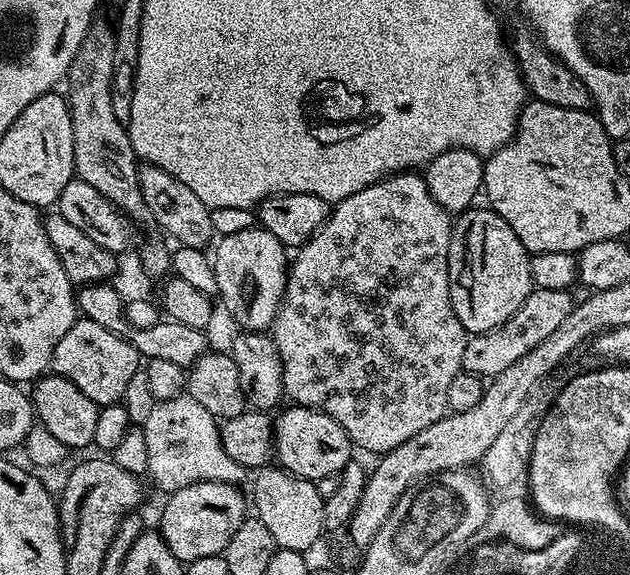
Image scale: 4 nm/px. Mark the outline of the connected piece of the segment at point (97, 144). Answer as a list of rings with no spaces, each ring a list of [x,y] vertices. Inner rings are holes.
[[[93,19],[88,27],[88,33],[66,77],[67,83],[72,83],[72,93],[67,93],[66,99],[72,110],[75,175],[82,182],[90,182],[90,186],[94,186],[102,198],[111,202],[129,220],[137,225],[147,225],[152,215],[146,206],[146,198],[142,198],[138,157],[130,146],[125,121],[112,105],[112,63],[116,34],[109,21],[107,24],[100,19]]]

